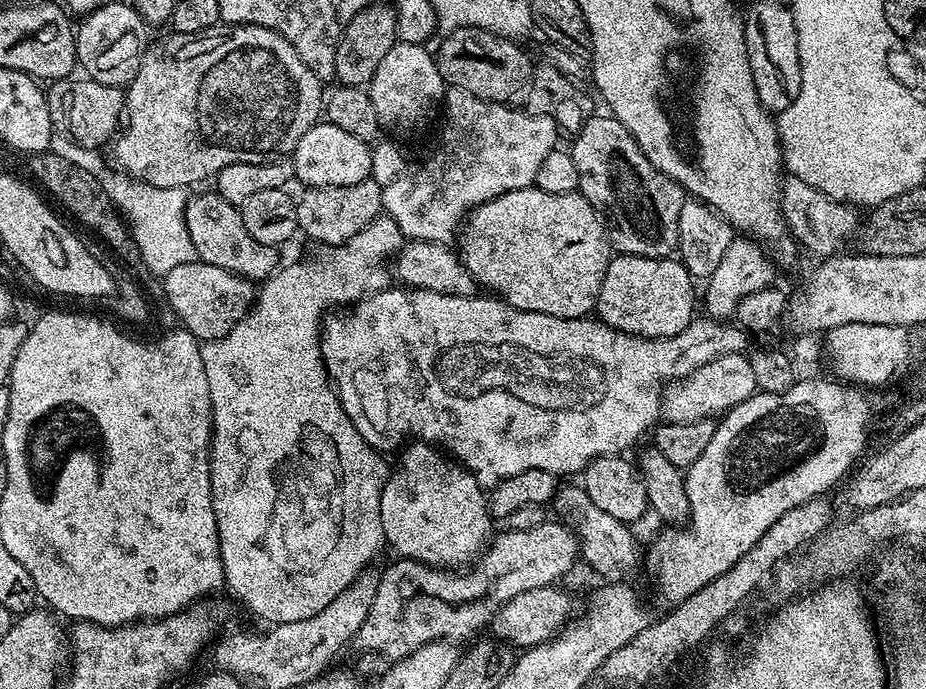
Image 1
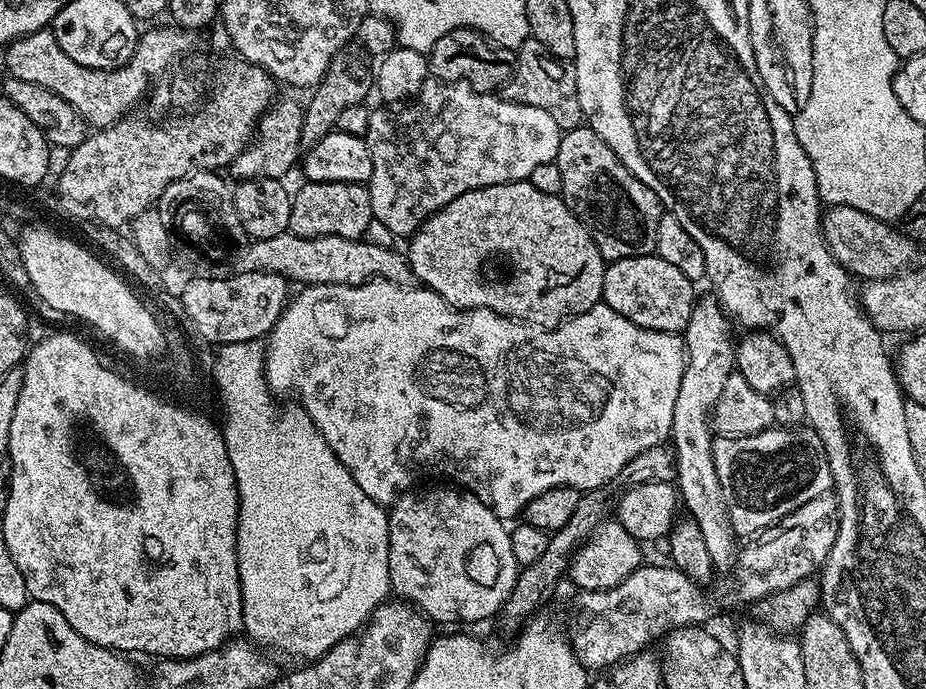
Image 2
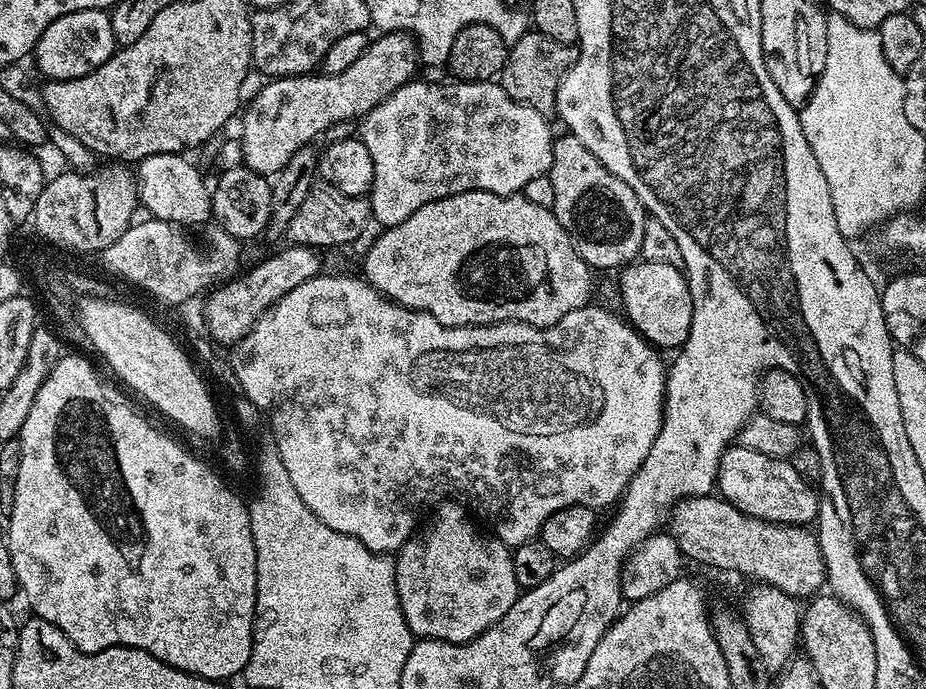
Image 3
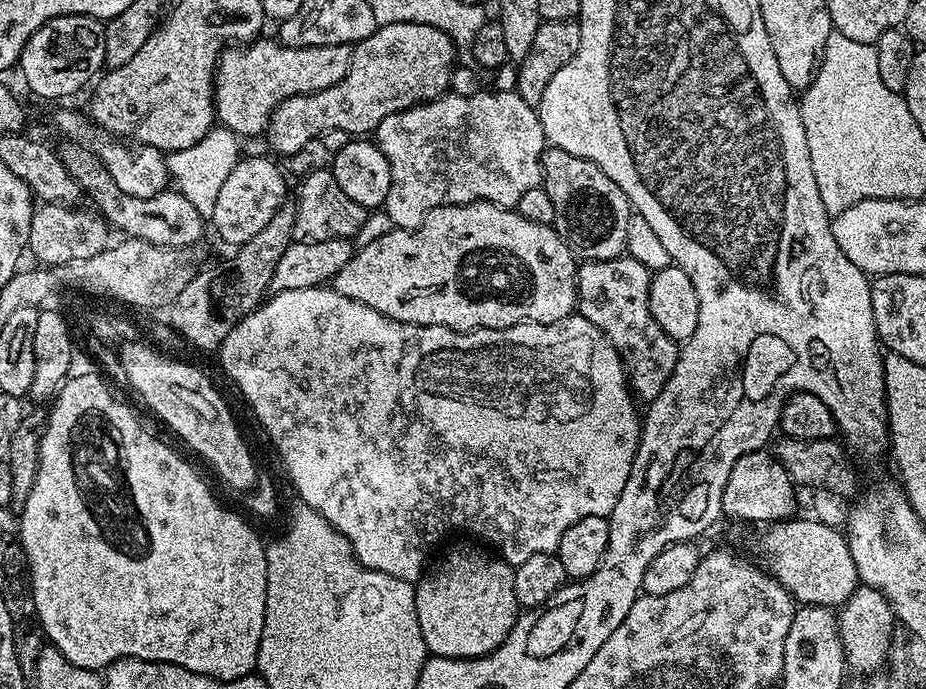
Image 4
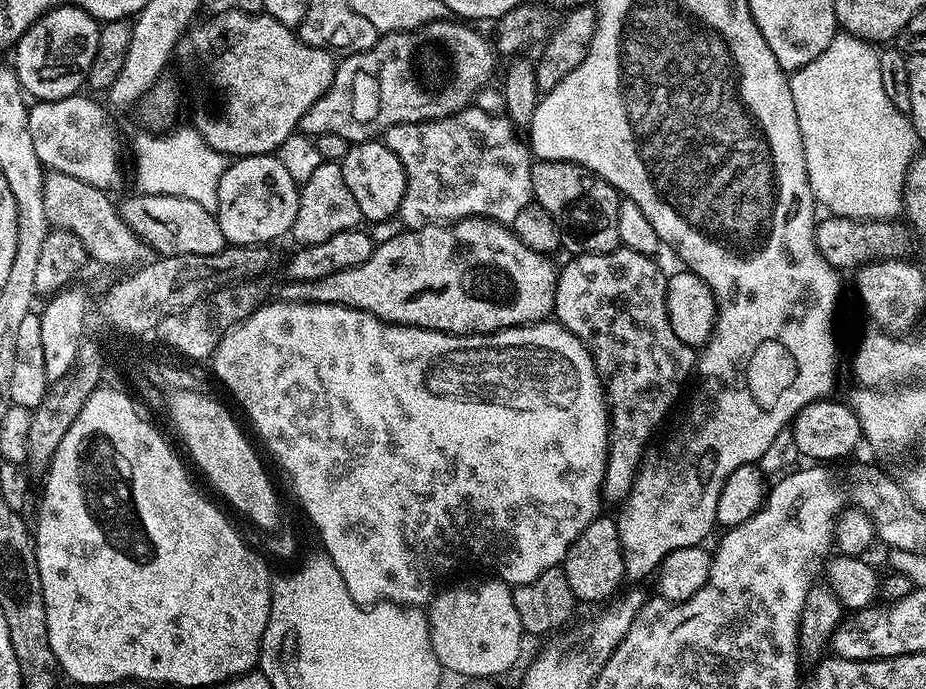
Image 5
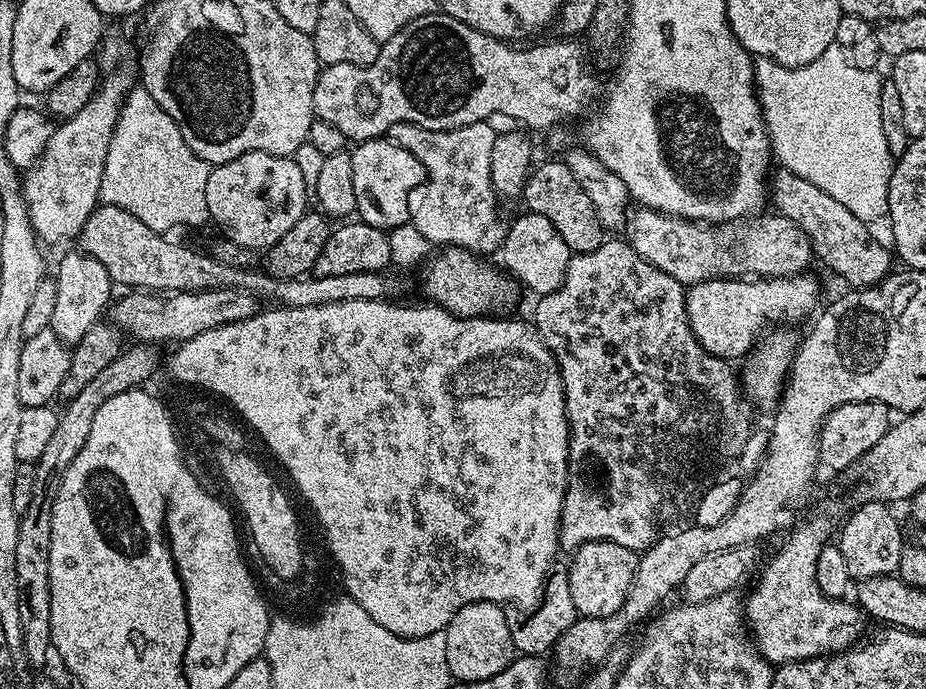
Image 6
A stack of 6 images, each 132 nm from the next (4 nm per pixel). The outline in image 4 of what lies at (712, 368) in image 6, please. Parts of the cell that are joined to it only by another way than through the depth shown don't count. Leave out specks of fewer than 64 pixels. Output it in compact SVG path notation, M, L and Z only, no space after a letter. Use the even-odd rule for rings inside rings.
M627 254L609 260L584 260L576 269L579 315L594 322L594 326L610 338L624 364L635 399L640 402L651 402L662 394L662 386L666 386L681 350L681 345L671 340L666 330L654 322L654 314L650 314L651 281L648 268Z

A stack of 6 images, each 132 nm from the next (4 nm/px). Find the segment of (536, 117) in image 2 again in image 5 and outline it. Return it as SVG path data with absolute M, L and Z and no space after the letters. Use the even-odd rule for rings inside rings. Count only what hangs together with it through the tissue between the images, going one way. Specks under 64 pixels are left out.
M477 106L463 108L441 120L423 120L409 124L395 124L382 133L382 142L398 158L406 174L406 194L400 203L399 219L408 230L423 228L425 224L442 224L457 220L495 220L510 226L525 206L533 203L533 157L527 143L516 140L517 131L507 115L491 116Z

